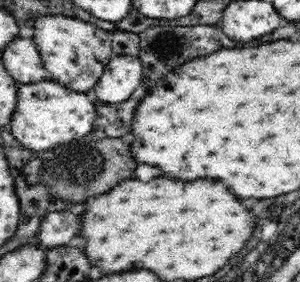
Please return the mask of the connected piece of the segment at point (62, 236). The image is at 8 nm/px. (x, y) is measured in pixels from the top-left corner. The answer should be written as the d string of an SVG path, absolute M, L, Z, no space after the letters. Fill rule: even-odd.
M49 212L42 219L33 242L46 250L66 245L76 236L76 224L80 224L80 220L74 214Z

